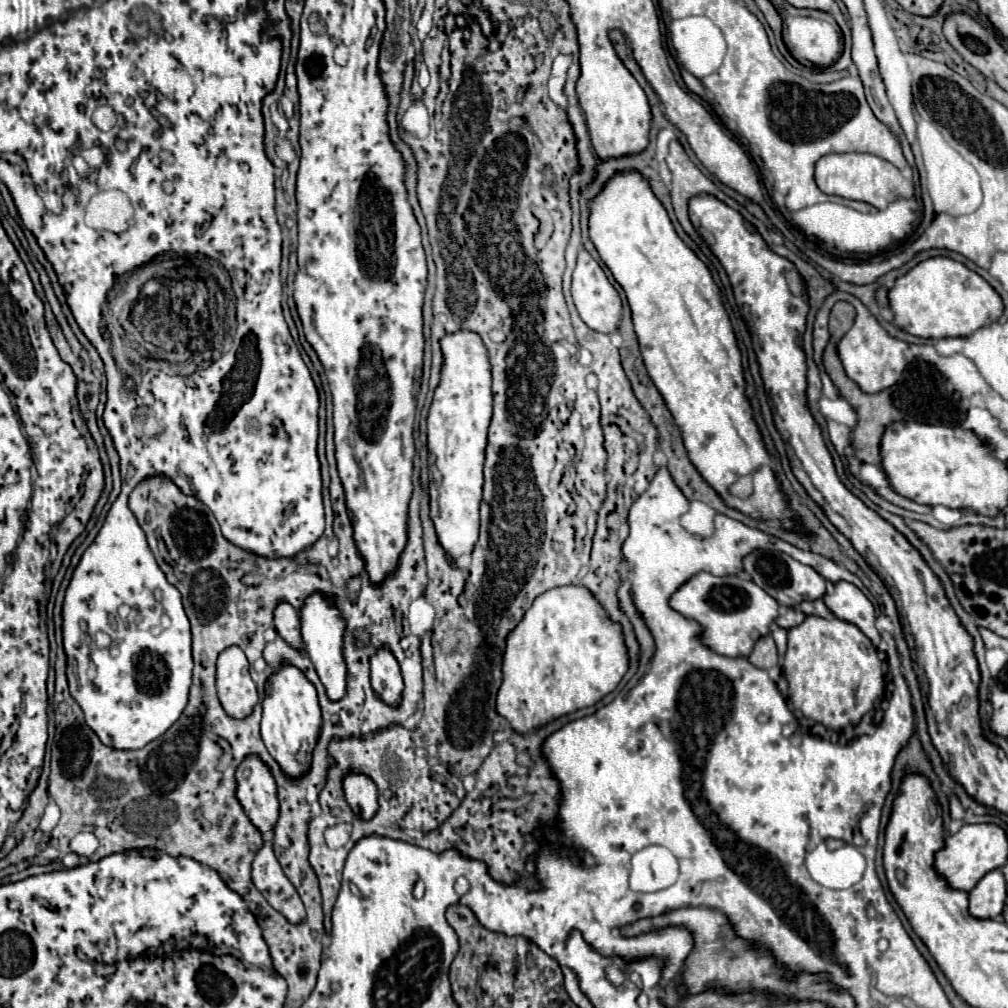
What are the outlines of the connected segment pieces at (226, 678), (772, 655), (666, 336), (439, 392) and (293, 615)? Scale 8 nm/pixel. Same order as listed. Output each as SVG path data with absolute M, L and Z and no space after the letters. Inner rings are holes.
M236 645L224 649L218 655L216 685L220 703L230 717L246 717L258 703L256 685L250 679L250 663L244 651Z
M764 635L762 639L758 639L748 661L752 665L756 665L758 669L770 669L770 667L778 665L778 653L776 653L776 645L774 645L772 635Z
M618 171L618 175L612 175L600 193L588 201L588 211L590 239L600 259L606 263L626 293L644 365L682 431L690 461L730 507L756 519L778 519L784 529L796 529L794 513L786 507L786 497L778 491L778 481L770 467L770 455L754 423L752 407L744 397L740 349L720 301L720 289L714 283L708 267L678 237L666 209L662 203L658 203L658 197L654 191L650 191L650 183L646 183L638 171ZM744 475L752 477L754 493L746 499L740 499L728 489Z
M456 331L440 339L444 365L440 371L440 383L434 391L434 399L428 411L428 467L430 467L430 517L436 525L438 539L444 551L456 561L456 557L470 553L478 541L478 507L482 499L482 467L488 427L492 421L492 365L488 359L482 337L474 331Z
M278 601L274 609L274 627L282 639L286 639L292 647L300 647L300 617L298 611L286 603Z

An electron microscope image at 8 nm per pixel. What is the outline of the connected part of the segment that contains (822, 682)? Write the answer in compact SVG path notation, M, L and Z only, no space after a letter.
M808 615L798 627L788 629L788 651L784 657L782 671L788 679L790 701L794 703L794 707L800 709L804 717L810 717L822 723L824 727L832 727L836 731L844 729L850 723L858 723L864 713L874 707L874 701L884 691L884 673L876 647L856 625L836 617L824 619L818 615Z

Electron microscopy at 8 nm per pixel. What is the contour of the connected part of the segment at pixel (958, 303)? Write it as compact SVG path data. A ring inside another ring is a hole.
M930 257L898 277L888 291L894 325L902 331L924 337L966 337L972 331L994 323L1002 315L1000 295L974 271L950 257Z

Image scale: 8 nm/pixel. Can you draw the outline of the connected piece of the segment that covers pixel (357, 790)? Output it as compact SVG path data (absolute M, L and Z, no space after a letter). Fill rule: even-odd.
M350 771L342 779L342 789L344 789L348 805L362 819L370 819L378 811L378 789L376 789L376 783L368 775Z

